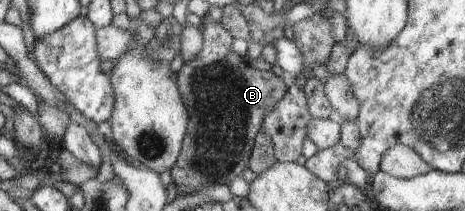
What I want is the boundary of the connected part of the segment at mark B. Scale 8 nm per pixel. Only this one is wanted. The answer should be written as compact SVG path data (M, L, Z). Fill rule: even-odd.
M210 16L203 17L201 28L204 38L203 48L195 60L184 63L179 70L179 92L189 111L189 124L185 133L181 154L171 170L172 186L178 190L177 195L195 194L204 185L229 186L237 176L242 176L248 168L250 154L254 150L254 140L262 130L266 114L286 93L288 80L277 77L272 71L255 70L241 56L231 52L233 35L219 22L213 22Z

